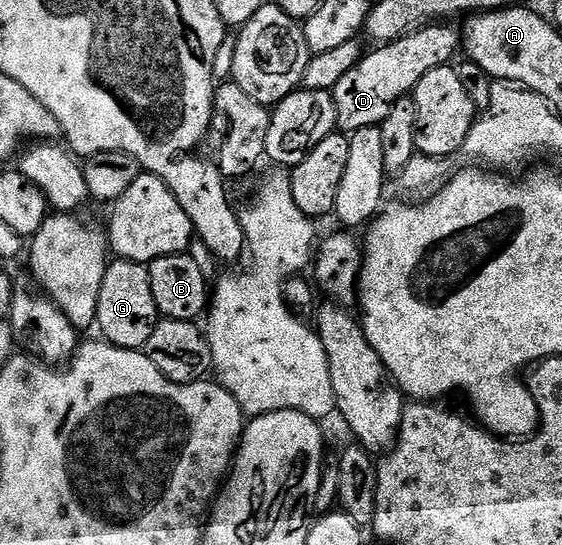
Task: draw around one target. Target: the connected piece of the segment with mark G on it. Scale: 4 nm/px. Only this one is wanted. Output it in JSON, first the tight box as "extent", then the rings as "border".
{"extent":[96,261,159,350],"border":[[[111,261],[104,272],[104,284],[100,284],[96,326],[102,329],[101,337],[125,350],[142,350],[159,321],[147,267],[140,262]]]}

